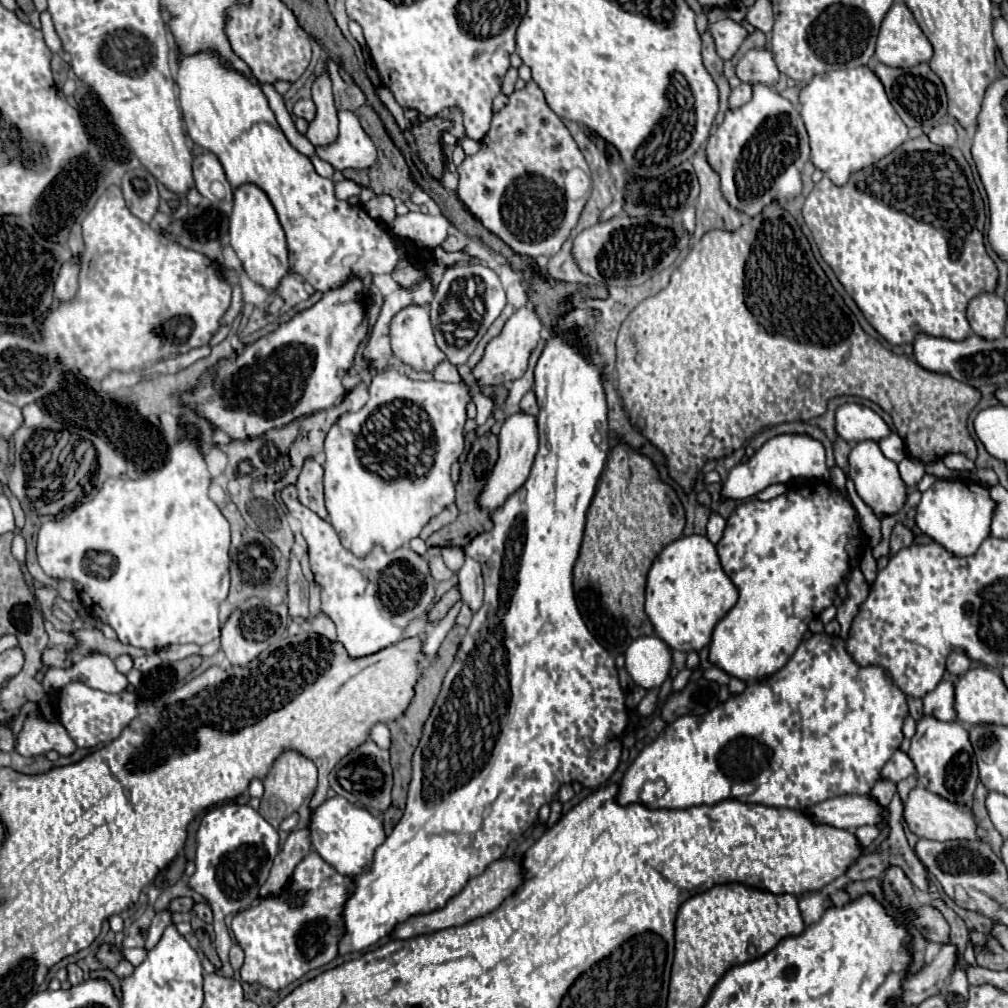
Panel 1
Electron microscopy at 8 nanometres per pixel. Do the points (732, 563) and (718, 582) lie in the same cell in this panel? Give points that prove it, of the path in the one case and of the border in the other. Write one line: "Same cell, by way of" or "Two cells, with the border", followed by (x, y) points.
Two cells, with the border (709, 646), (715, 625), (723, 619), (738, 601), (738, 589), (723, 571), (716, 546)

